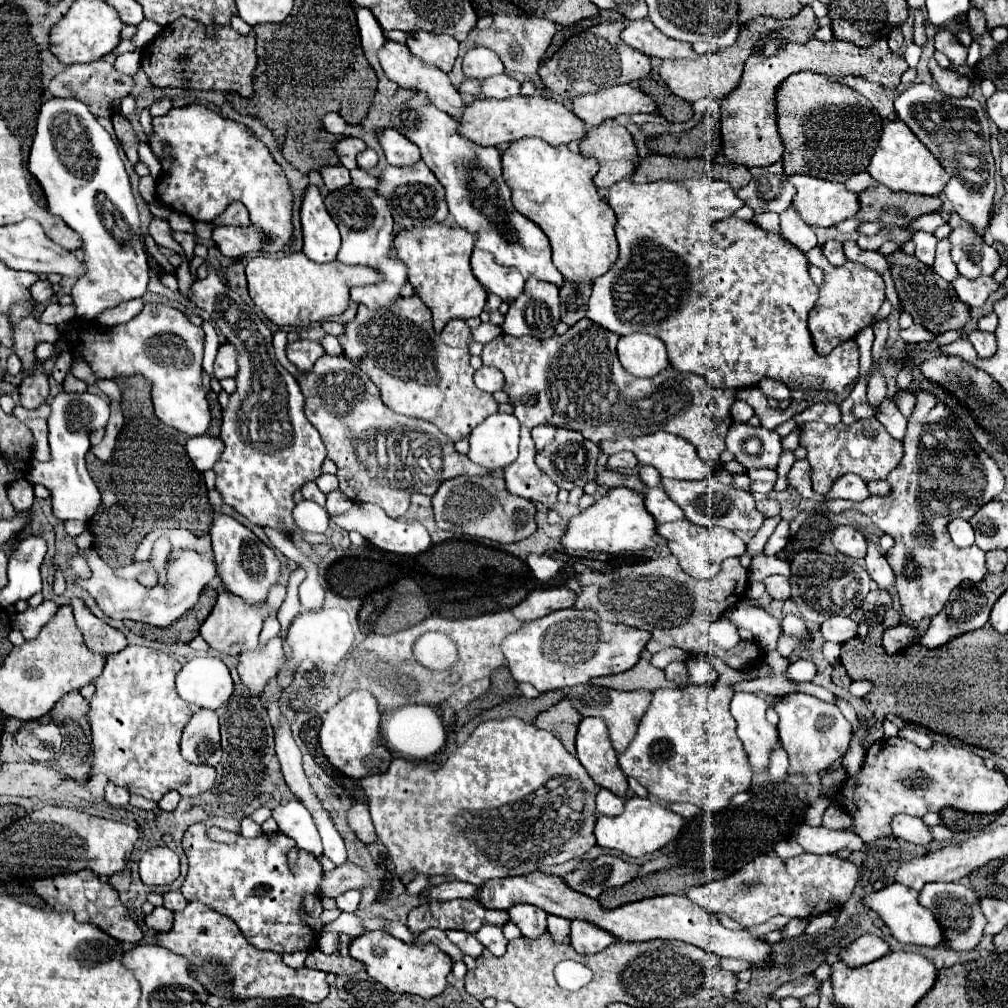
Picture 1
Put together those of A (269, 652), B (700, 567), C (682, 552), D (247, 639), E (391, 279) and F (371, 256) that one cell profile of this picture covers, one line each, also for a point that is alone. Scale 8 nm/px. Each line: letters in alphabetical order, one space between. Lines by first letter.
A
B C
D
E F

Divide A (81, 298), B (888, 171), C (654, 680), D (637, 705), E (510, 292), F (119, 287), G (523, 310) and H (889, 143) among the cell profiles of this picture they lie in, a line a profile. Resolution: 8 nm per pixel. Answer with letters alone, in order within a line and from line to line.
A F
B H
C
D
E
G

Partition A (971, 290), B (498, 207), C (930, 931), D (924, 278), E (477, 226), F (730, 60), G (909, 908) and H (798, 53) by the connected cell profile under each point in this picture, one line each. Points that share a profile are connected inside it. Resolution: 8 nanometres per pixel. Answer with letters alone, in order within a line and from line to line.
A
B E
C G
D
F
H

